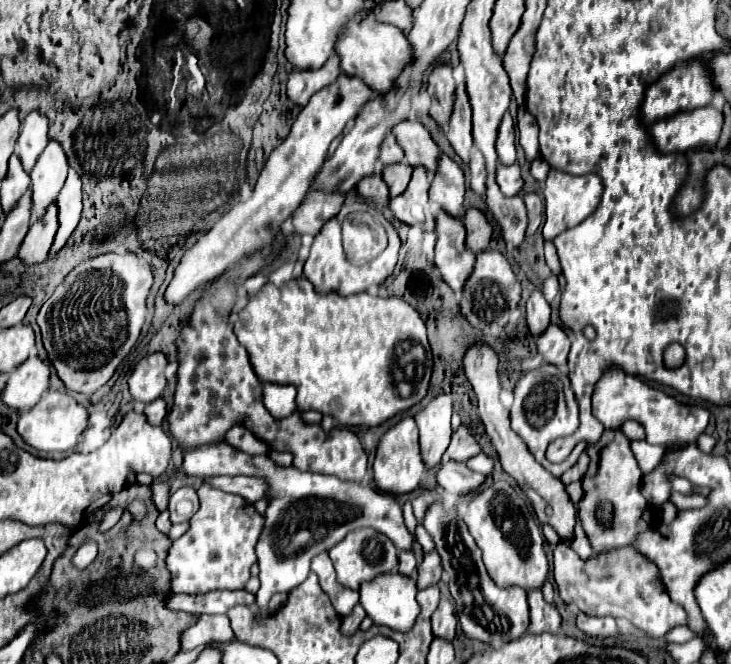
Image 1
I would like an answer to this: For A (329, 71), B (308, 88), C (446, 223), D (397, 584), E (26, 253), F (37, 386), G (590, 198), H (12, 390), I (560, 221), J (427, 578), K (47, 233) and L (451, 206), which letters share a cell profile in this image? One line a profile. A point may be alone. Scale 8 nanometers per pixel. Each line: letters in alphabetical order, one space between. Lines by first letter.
A B
C
D
E K
F H
G I
J
L

